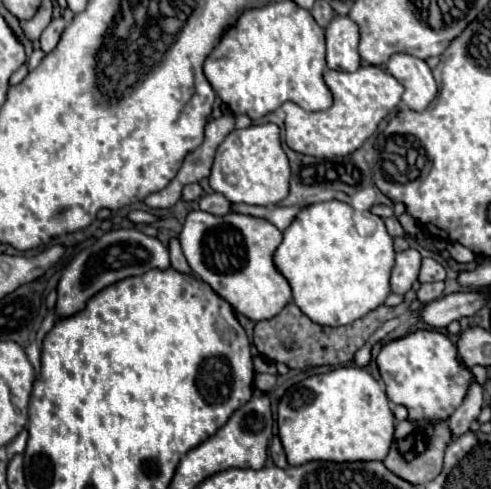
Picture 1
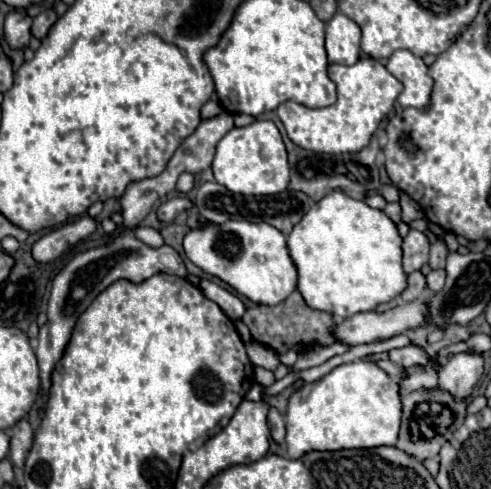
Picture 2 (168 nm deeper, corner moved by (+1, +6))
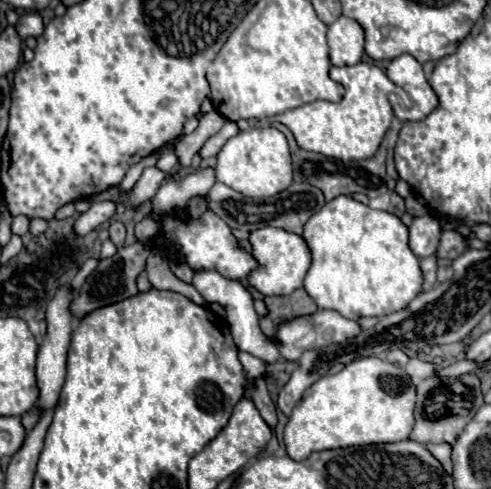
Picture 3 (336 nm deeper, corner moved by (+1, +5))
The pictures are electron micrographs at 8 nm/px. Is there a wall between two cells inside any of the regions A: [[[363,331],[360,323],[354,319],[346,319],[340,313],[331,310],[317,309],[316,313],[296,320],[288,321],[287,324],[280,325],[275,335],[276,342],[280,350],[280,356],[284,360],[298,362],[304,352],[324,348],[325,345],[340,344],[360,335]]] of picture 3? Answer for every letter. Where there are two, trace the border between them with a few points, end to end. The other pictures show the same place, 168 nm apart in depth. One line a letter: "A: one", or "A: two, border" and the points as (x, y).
A: one

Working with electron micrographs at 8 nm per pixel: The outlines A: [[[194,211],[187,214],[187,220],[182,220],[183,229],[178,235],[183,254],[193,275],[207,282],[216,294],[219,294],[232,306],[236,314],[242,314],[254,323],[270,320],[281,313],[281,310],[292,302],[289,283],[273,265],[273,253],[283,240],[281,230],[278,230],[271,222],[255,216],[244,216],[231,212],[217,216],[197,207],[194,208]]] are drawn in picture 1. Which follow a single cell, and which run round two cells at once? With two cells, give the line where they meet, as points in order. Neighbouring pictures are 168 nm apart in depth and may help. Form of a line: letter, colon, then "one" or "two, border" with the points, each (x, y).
A: one

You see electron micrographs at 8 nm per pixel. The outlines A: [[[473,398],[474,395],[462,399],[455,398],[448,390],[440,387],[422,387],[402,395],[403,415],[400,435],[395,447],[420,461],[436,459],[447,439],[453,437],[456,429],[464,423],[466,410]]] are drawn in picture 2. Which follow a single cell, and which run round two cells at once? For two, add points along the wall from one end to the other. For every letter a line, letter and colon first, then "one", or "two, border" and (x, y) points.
A: one

